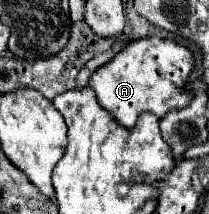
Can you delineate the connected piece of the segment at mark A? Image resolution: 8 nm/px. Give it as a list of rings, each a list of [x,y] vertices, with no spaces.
[[[145,37],[127,43],[109,63],[99,67],[89,79],[89,87],[95,89],[99,105],[109,111],[117,123],[131,129],[141,113],[167,115],[171,109],[183,109],[191,101],[185,93],[185,81],[193,69],[193,55],[187,47],[159,37]]]

